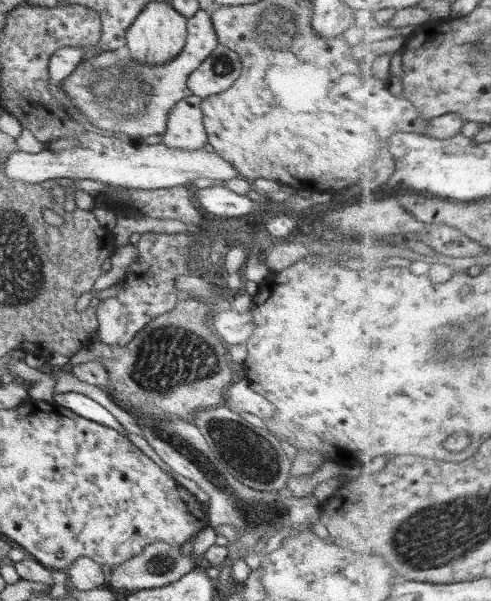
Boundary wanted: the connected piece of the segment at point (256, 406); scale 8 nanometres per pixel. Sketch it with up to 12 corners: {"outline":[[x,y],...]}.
{"outline":[[244,379],[228,387],[230,409],[269,419],[274,407]]}

